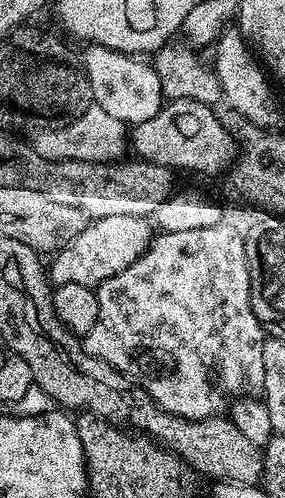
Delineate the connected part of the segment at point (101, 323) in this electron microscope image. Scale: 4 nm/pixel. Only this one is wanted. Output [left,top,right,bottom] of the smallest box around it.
[84,224,267,418]

